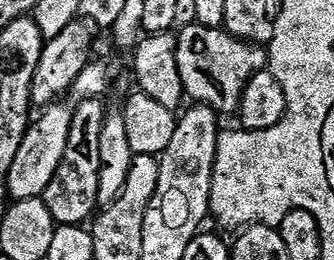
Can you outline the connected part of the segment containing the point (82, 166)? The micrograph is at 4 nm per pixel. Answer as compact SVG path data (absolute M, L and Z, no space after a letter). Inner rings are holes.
M104 99L83 101L79 107L79 126L81 137L76 137L77 164L73 161L74 153L67 151L63 154L62 164L51 178L43 199L58 225L84 225L98 211L97 195L99 194L99 134L105 125L107 105ZM90 215L90 216L89 216ZM89 216L89 217L88 217ZM87 219L86 221L84 221Z

